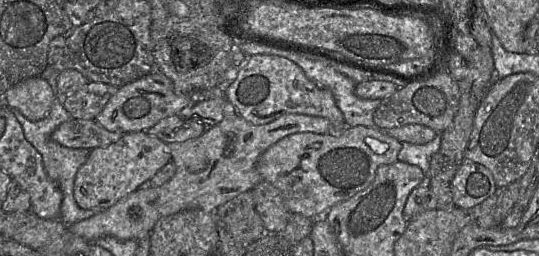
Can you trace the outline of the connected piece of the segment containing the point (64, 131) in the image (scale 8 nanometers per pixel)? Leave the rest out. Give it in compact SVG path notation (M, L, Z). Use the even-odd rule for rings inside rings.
M71 118L55 129L51 139L65 147L91 150L115 143L123 135L122 132L108 131L96 120Z

